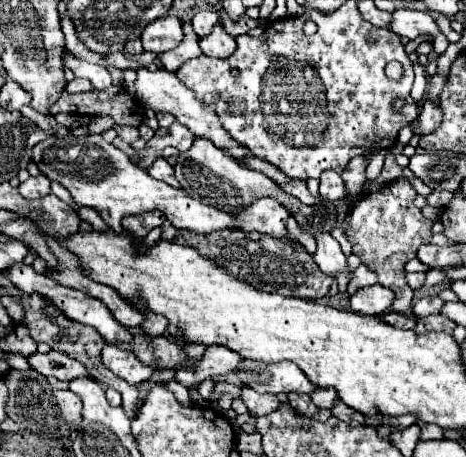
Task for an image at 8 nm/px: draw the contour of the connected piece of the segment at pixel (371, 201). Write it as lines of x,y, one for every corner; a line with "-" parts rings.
399,177
391,181
389,185
381,187
379,191
367,193
365,197
353,205
347,217
349,221
347,239
353,245
353,253
359,255
361,261
379,275
379,283
395,291
397,297
395,297
393,309
405,315
411,315
413,289
405,281
403,265
409,259
415,259
417,249
423,243
429,243
433,223
421,215
419,207
415,207
413,199
417,197
417,191
413,189
407,177

